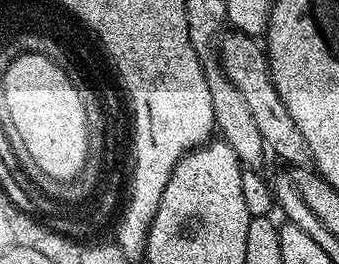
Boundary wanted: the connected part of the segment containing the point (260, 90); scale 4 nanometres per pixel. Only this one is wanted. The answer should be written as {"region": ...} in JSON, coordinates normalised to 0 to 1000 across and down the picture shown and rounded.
{"region":[[[714,125],[661,129],[652,152],[652,235],[658,273],[681,295],[687,322],[699,322],[699,337],[711,337],[723,386],[735,394],[735,428],[746,428],[746,458],[758,458],[758,489],[770,489],[779,545],[791,561],[802,557],[855,625],[914,621],[920,606],[900,549],[900,519],[888,519],[888,489],[876,489],[864,443],[853,443],[853,413],[841,413],[841,383],[829,383],[805,322],[788,201],[767,152]]]}

